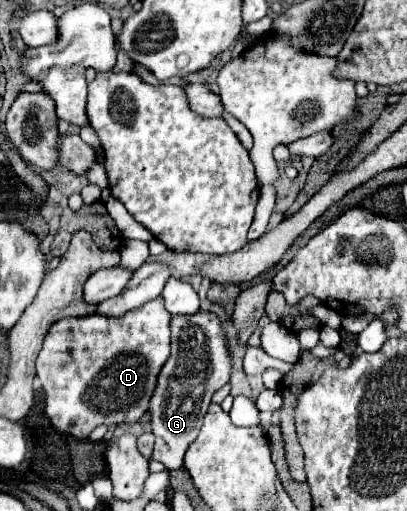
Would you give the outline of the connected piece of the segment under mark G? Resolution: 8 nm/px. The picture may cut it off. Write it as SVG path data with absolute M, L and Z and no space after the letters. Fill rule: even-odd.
M196 312L190 316L172 316L172 354L158 374L158 382L150 400L150 426L156 436L152 460L158 460L166 470L178 470L186 448L200 432L202 418L208 410L212 394L222 388L232 374L232 352L222 322L212 312Z

